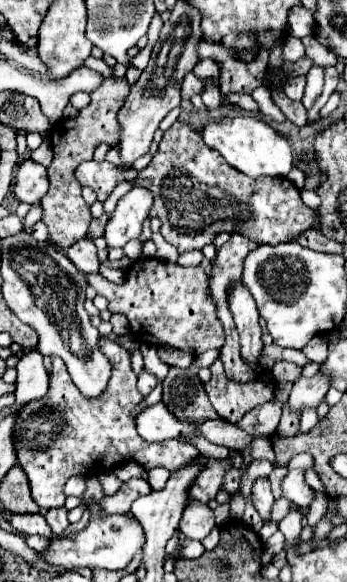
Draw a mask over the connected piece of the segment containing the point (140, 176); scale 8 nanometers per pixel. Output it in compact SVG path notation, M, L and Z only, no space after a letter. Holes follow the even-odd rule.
M180 121L164 133L160 149L146 169L122 171L108 161L88 161L78 165L76 177L82 185L96 191L98 201L106 201L114 187L122 181L148 189L154 195L154 205L148 217L158 217L162 221L160 233L178 249L178 253L202 249L222 231L242 233L260 245L278 245L292 241L302 231L310 229L314 221L314 211L302 203L300 191L286 177L246 177L238 169L230 167L218 151L204 145L200 129ZM196 181L208 187L220 187L222 191L194 191Z

